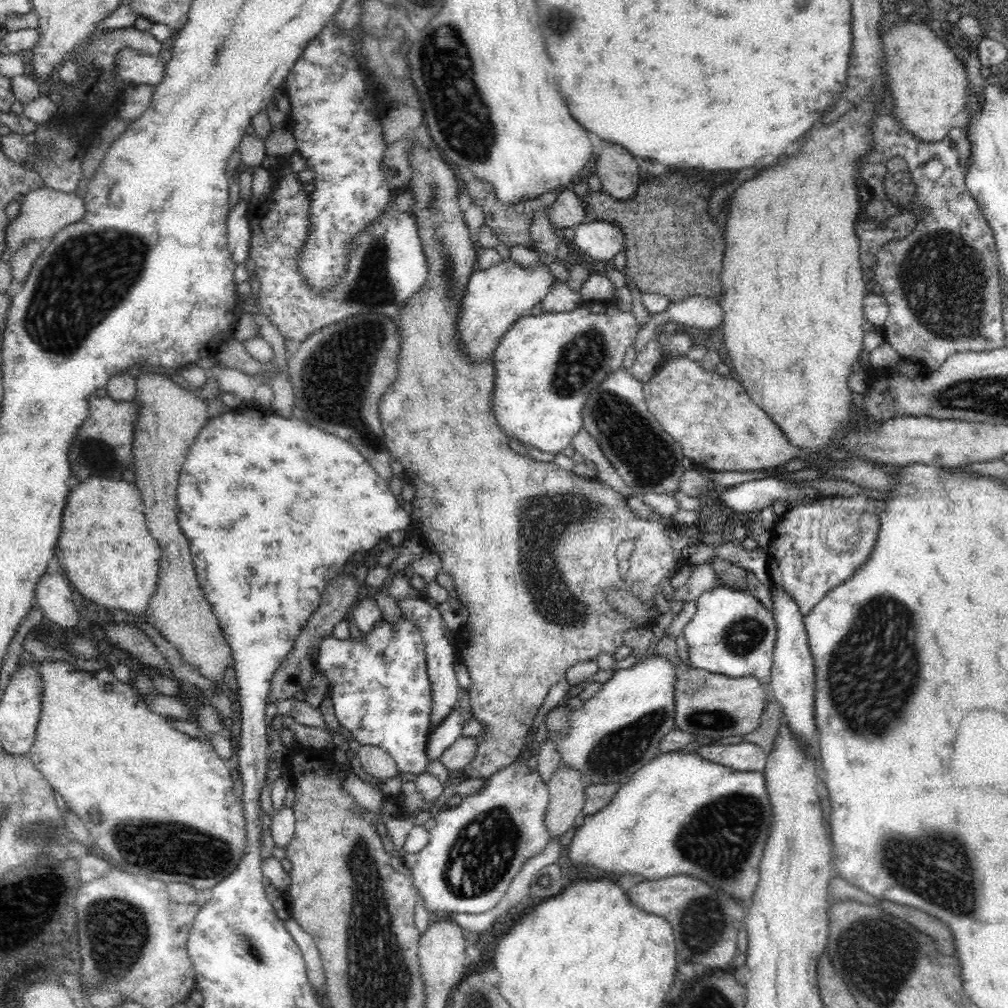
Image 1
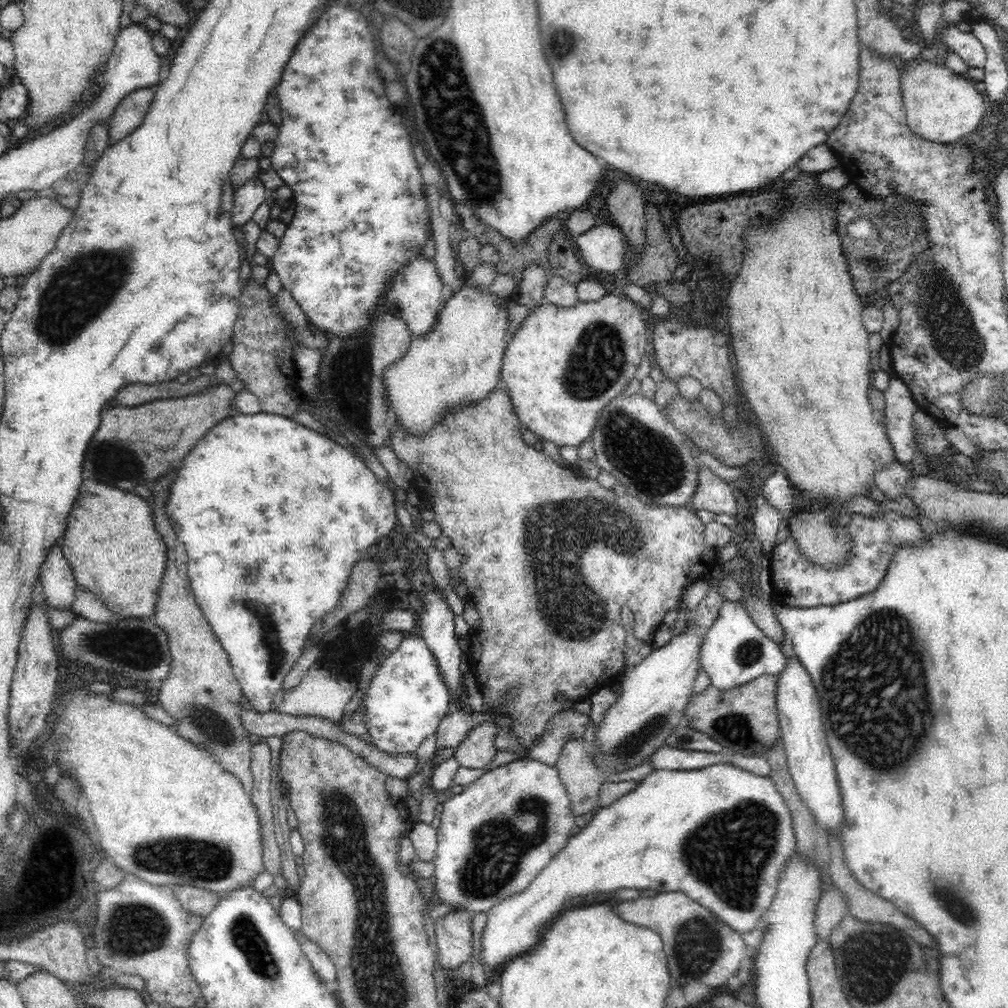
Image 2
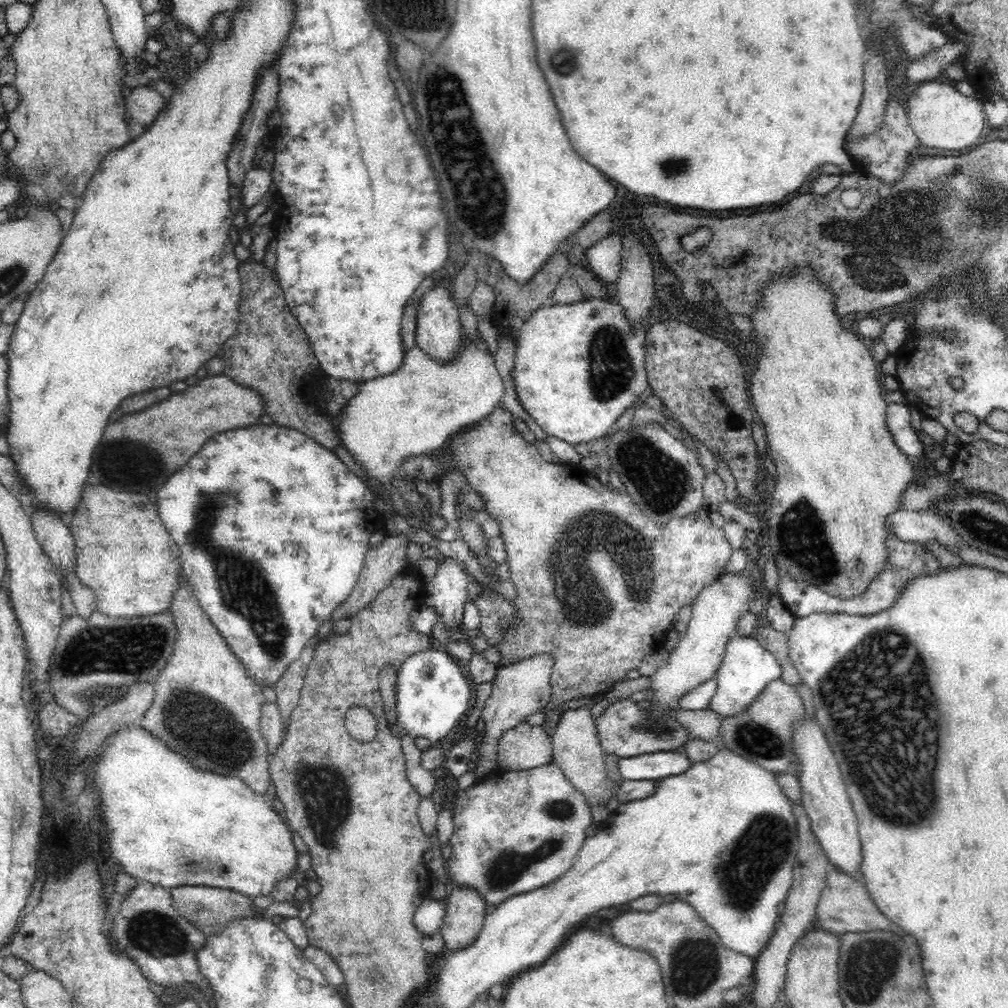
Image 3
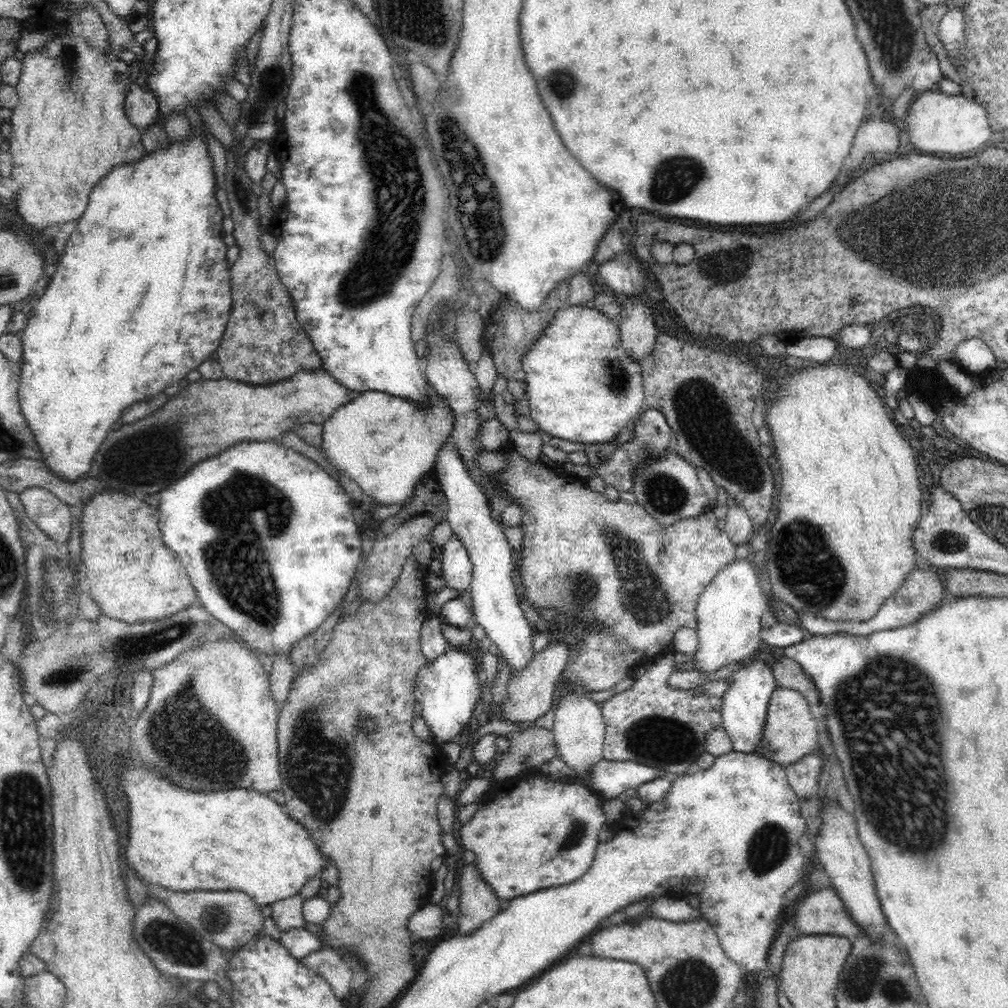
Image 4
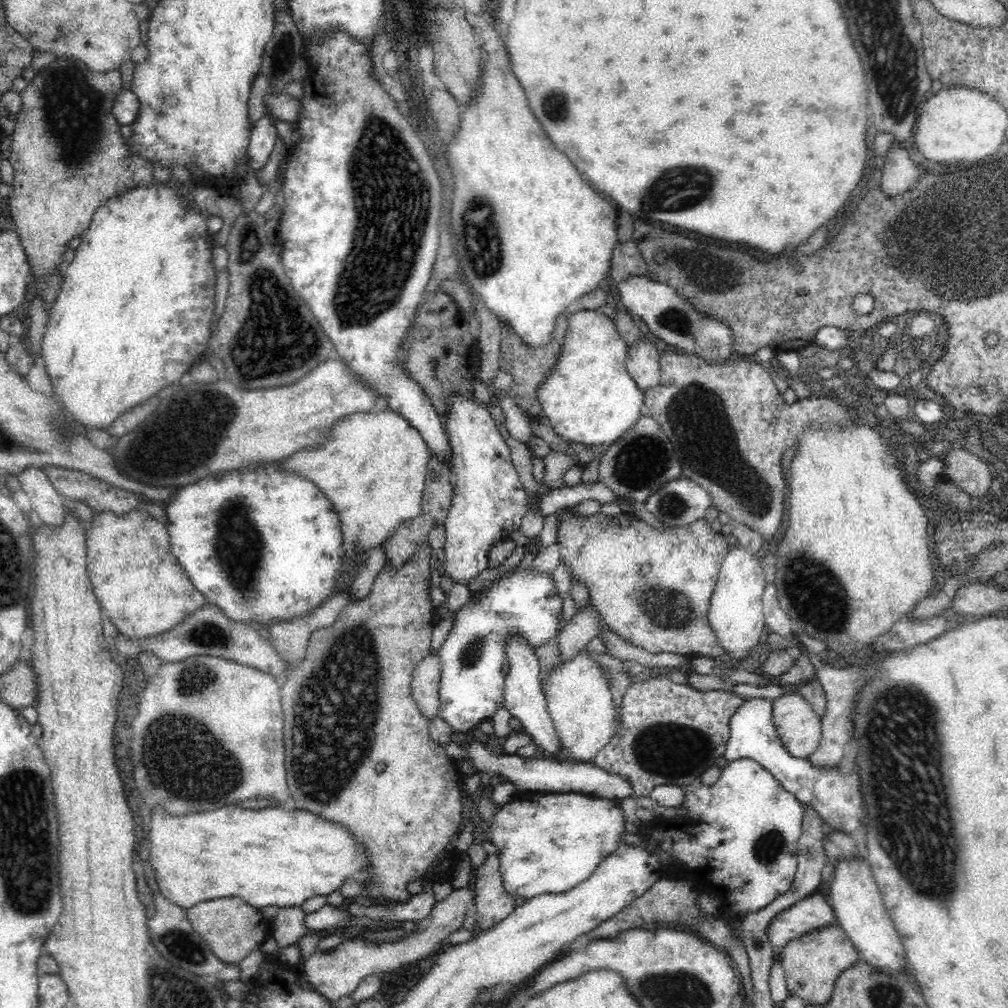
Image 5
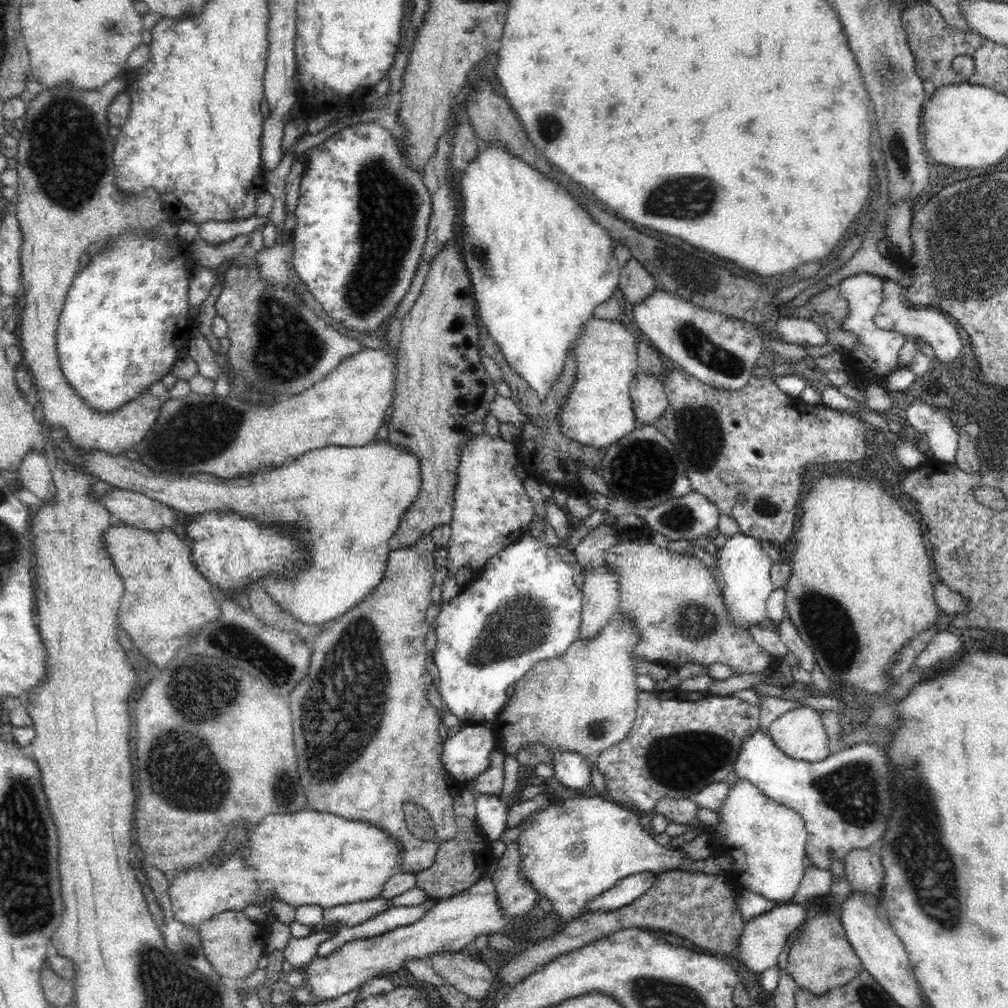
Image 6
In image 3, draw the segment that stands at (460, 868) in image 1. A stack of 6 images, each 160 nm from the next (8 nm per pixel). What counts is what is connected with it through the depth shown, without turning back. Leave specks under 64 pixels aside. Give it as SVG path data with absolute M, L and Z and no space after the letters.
M554 762L531 770L495 771L470 787L451 808L454 834L449 845L453 853L445 867L447 876L454 886L464 885L476 890L490 905L538 890L573 868L578 851L588 839L586 830L594 823L591 808Z

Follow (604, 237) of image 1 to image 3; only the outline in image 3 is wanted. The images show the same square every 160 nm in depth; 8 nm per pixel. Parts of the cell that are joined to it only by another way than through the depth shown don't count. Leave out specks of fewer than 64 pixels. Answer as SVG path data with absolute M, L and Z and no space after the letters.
M612 233L586 251L589 263L603 283L617 283L622 268L623 244L620 235Z

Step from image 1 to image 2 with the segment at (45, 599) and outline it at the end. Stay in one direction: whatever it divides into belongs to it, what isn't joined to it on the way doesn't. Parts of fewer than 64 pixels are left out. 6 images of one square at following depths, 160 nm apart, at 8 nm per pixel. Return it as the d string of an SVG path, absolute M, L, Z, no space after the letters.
M61 541L48 546L46 554L44 563L40 566L44 597L50 607L68 610L74 600L77 582L64 557Z

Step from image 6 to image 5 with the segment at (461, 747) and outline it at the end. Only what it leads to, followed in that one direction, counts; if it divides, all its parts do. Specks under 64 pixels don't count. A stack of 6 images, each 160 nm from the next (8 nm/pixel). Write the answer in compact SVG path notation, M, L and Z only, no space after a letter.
M474 737L467 740L462 749L465 749L466 755L464 758L470 761L475 774L482 773L491 777L502 775L508 778L509 782L518 789L518 792L577 793L619 801L632 795L630 781L623 780L623 778L613 776L597 768L592 761L576 764L576 762L564 762L564 760L557 760L556 758L524 759L519 755L496 755L487 749L482 741L478 741Z

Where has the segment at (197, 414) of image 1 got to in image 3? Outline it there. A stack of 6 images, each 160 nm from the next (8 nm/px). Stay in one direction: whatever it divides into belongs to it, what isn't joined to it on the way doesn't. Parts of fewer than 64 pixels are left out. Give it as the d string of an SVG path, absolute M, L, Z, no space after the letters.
M184 576L167 612L172 613L178 627L177 641L168 664L152 682L155 695L138 725L152 737L162 741L168 749L188 758L188 763L195 770L240 778L256 795L264 795L270 788L272 778L271 756L260 724L261 710L266 702L262 686L248 674L245 664L236 658L234 651L199 605Z

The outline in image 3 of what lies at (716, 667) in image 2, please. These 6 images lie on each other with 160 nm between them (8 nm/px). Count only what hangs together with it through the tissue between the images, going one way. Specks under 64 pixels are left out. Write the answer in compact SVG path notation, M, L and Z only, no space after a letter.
M754 635L732 637L727 644L726 654L716 673L717 691L708 708L720 718L739 717L757 700L758 695L772 682L780 679L780 665L766 651Z

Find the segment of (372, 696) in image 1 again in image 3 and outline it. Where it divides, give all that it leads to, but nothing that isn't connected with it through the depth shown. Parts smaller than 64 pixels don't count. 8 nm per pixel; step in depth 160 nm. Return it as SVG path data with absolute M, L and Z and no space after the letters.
M433 648L426 649L423 653L414 653L408 657L404 664L397 670L396 692L398 693L396 704L396 712L398 713L399 728L406 730L412 738L421 736L427 738L431 743L446 738L458 722L468 715L468 704L470 704L470 688L466 677L462 675L460 667L456 664L454 659L444 650L435 650Z

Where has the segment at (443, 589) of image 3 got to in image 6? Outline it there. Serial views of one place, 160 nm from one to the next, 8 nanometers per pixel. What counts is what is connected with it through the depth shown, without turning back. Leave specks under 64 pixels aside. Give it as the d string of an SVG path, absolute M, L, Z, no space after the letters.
M488 433L470 439L463 446L457 466L458 480L455 486L453 517L449 522L452 534L446 545L448 548L447 572L449 575L455 575L458 568L462 566L470 567L472 571L478 572L495 554L506 549L508 545L518 542L522 534L529 532L529 524L535 515L523 484L512 471L512 466L520 462L517 447L515 441L509 442L490 437Z

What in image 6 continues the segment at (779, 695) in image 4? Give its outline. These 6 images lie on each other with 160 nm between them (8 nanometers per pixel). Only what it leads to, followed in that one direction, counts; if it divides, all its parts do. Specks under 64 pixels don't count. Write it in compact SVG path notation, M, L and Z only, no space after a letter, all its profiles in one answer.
M812 707L790 710L778 717L769 728L772 743L787 758L818 763L828 760L829 738L821 714Z

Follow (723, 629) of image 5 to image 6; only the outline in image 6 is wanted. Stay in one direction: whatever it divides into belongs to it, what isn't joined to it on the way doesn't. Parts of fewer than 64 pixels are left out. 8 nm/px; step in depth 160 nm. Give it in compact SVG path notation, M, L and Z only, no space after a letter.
M742 531L728 537L722 548L719 549L720 567L724 578L723 603L732 622L737 626L748 628L748 624L758 624L766 618L766 601L774 590L770 581L772 560L763 548L761 541L752 538Z

